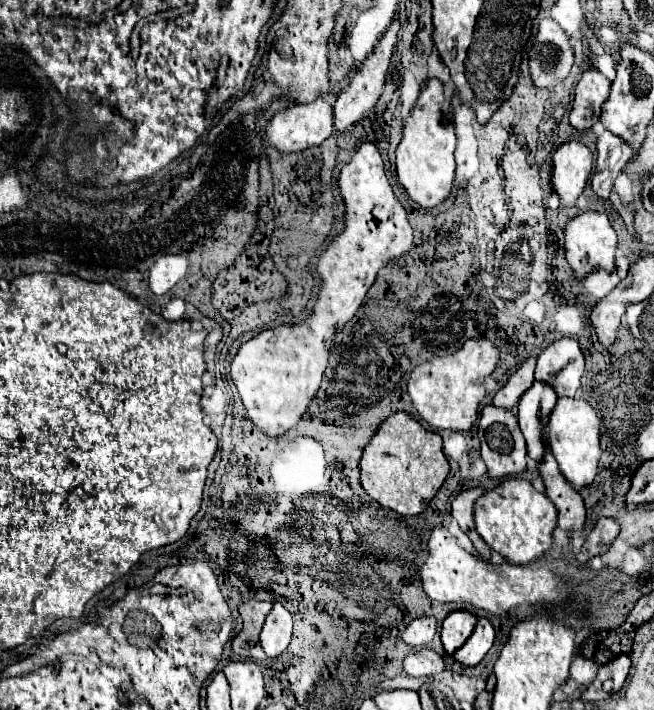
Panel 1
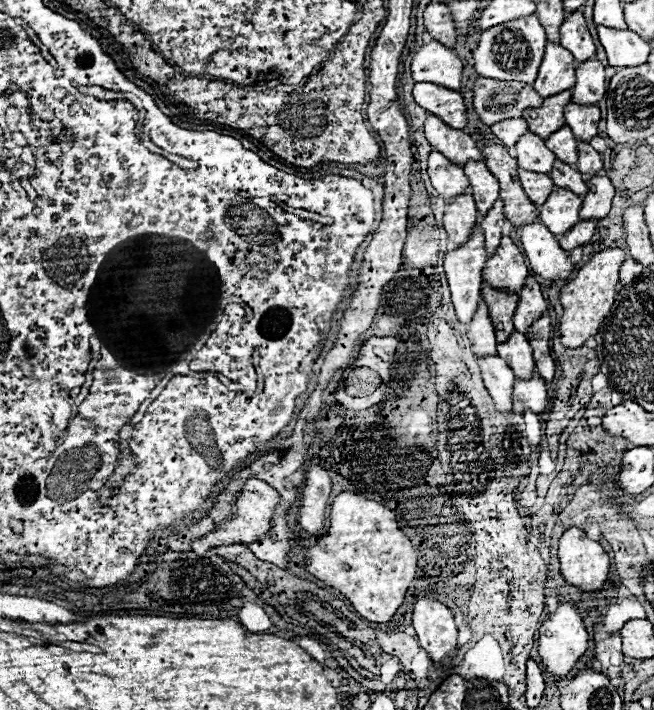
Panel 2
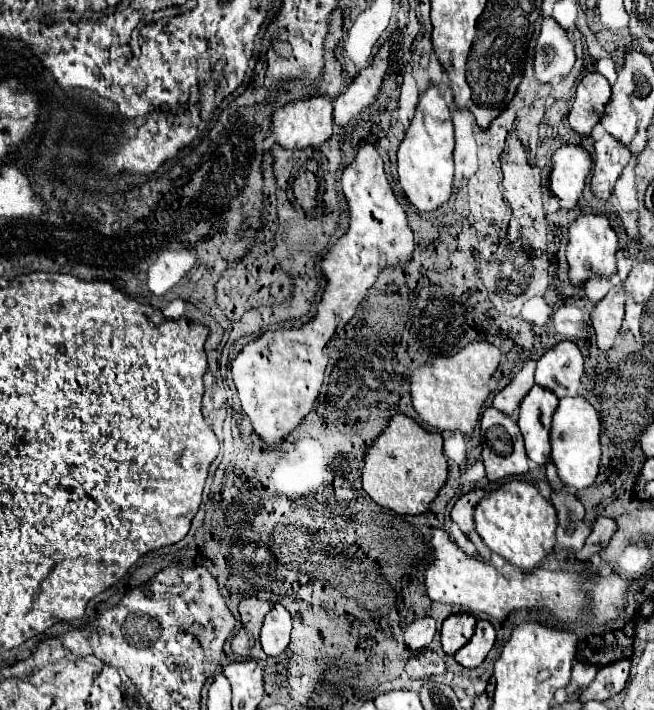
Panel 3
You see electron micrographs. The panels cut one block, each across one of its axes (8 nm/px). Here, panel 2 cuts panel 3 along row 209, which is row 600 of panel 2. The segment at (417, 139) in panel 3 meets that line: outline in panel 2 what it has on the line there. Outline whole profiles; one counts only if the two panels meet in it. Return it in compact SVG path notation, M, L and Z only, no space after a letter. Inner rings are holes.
M430 596L418 598L412 612L412 626L418 634L422 648L434 662L456 650L456 624L452 612Z

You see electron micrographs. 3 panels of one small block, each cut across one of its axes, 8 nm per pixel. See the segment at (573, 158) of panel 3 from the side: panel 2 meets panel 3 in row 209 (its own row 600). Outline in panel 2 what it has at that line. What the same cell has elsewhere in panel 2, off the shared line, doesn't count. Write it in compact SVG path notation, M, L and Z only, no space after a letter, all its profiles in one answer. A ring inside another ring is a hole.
M566 600L558 606L558 610L540 626L540 638L538 638L538 654L542 656L542 662L546 670L554 676L566 676L570 670L574 670L578 658L588 648L588 634L584 628L584 622L578 614L578 608L572 600Z

